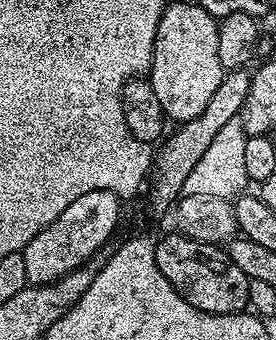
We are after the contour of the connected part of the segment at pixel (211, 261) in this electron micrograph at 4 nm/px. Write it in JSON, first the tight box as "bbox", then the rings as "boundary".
{"bbox":[154,234,250,316],"boundary":[[[181,234],[166,236],[155,243],[154,267],[164,274],[164,278],[168,278],[168,282],[191,306],[201,312],[210,312],[213,316],[231,316],[249,305],[250,279],[217,244],[201,244]]]}

